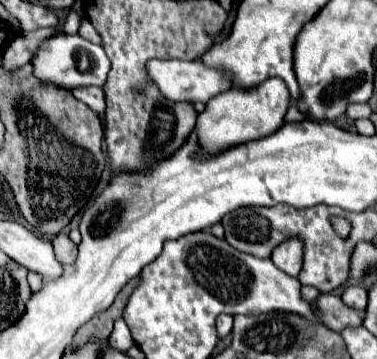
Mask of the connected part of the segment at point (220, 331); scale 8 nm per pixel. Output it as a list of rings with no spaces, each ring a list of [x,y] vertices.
[[[221,314],[217,318],[217,336],[225,338],[231,332],[231,326],[233,326],[233,316],[231,314]]]

